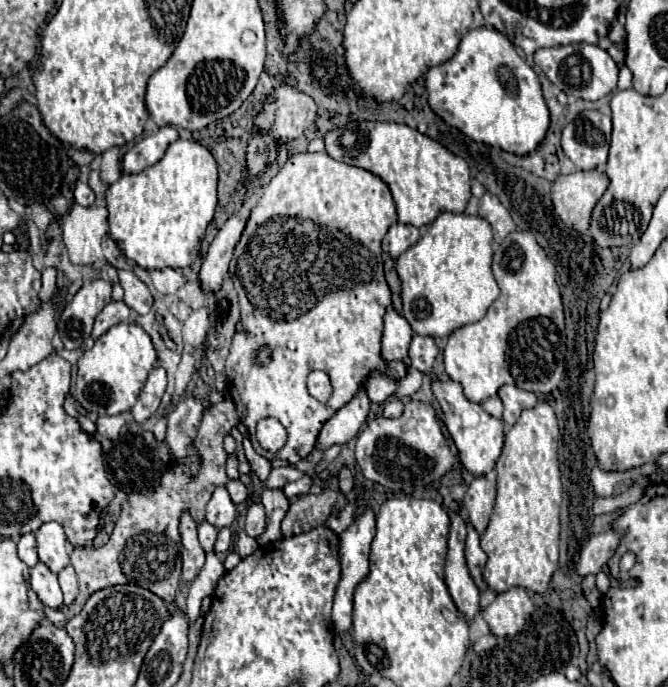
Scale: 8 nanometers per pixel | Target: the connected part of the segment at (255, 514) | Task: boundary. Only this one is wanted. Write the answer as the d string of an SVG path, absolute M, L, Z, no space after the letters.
M252 504L246 516L246 528L248 536L258 538L266 530L266 518L264 518L264 506L262 504Z

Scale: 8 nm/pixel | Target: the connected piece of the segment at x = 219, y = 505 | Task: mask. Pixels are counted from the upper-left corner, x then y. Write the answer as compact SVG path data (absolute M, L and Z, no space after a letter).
M218 486L218 490L212 494L206 506L206 522L222 530L222 528L230 528L234 518L236 518L236 506L232 504L228 490L224 486Z

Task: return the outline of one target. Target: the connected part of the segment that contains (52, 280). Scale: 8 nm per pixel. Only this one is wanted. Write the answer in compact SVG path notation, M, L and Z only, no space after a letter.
M46 268L42 270L42 290L40 290L40 300L50 300L52 292L56 288L56 270L54 268Z

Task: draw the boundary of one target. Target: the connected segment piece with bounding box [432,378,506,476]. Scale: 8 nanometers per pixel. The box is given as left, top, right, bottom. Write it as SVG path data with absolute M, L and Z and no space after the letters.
M432 378L432 392L444 412L444 424L458 448L458 456L462 466L476 474L476 476L486 476L494 470L496 460L502 454L502 446L504 446L504 438L506 438L506 424L494 416L490 416L488 412L484 412L484 408L480 404L470 402L464 392L462 386L456 382L442 382L438 378Z

